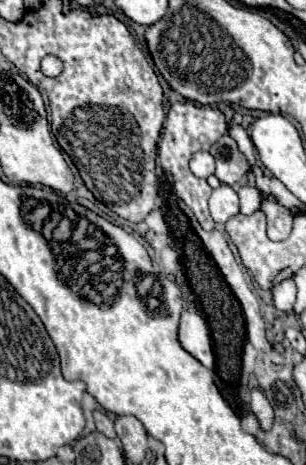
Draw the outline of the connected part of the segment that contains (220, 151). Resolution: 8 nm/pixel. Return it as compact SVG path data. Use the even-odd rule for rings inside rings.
M225 134L221 136L221 140L217 140L213 146L211 146L211 156L215 158L217 162L217 170L215 170L215 176L225 182L225 184L231 184L235 186L247 172L249 172L249 164L245 160L245 156L239 152L237 148L237 142Z

